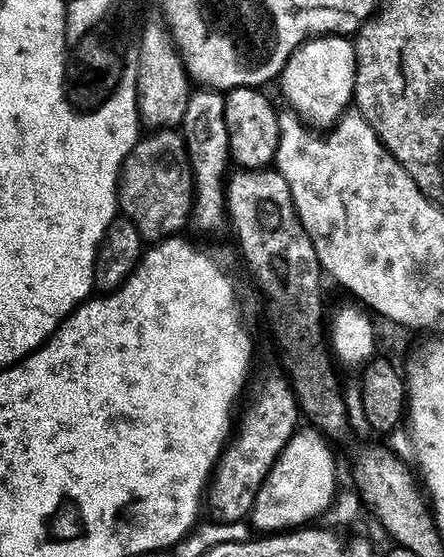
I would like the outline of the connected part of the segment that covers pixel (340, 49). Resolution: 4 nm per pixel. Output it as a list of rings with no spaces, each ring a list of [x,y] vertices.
[[[315,37],[293,50],[288,58],[287,67],[279,79],[279,86],[286,101],[299,113],[303,113],[304,123],[317,133],[329,133],[336,129],[348,114],[357,89],[359,59],[351,41],[343,37]]]

